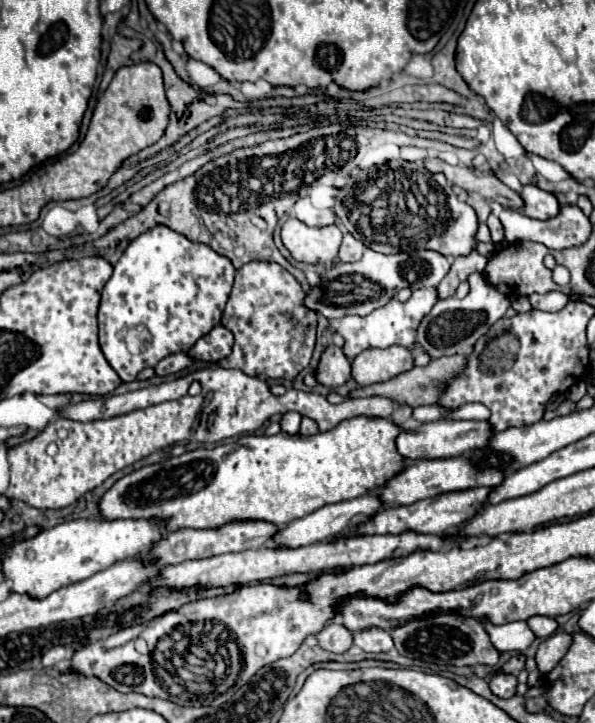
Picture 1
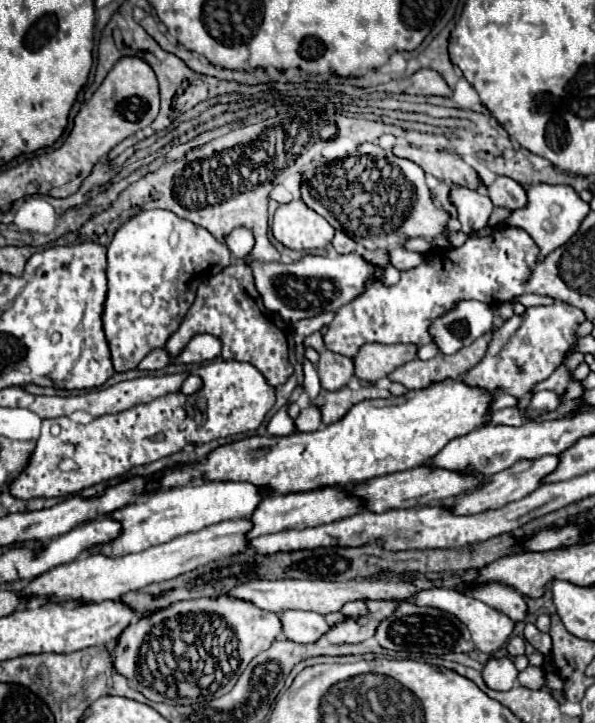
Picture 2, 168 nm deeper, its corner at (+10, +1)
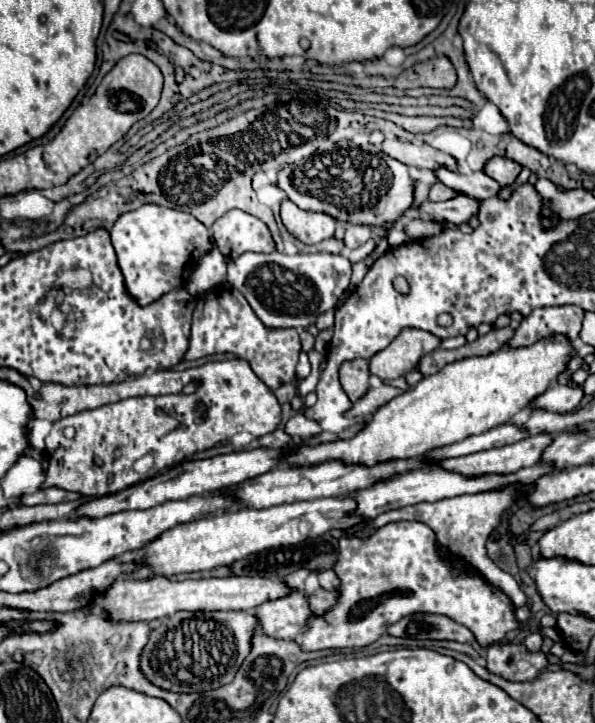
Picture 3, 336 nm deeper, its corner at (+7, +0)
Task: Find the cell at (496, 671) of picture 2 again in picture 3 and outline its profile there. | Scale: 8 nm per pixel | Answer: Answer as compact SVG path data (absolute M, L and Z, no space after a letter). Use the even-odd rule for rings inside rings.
M490 644L486 668L512 682L536 680L548 666L548 656L538 650L530 652L524 644Z

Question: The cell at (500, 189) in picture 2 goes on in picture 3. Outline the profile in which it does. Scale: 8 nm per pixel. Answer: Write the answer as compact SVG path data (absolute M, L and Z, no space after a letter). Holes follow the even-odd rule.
M440 166L434 170L434 174L438 182L442 182L444 186L458 190L466 196L474 196L474 198L488 198L500 190L496 182L492 182L492 178L488 178L484 172L472 172L470 176L464 176L464 174L458 174Z

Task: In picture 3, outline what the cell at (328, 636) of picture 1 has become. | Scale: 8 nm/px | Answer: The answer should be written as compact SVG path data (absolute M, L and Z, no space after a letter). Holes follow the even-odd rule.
M300 568L300 570L280 578L290 588L290 594L286 594L282 598L276 598L276 600L262 602L260 606L256 606L254 616L258 618L264 634L268 634L272 638L278 638L278 640L298 640L298 636L304 634L304 626L308 626L308 614L312 614L312 610L308 606L308 600L304 596L304 582L310 574L312 572L308 568Z

